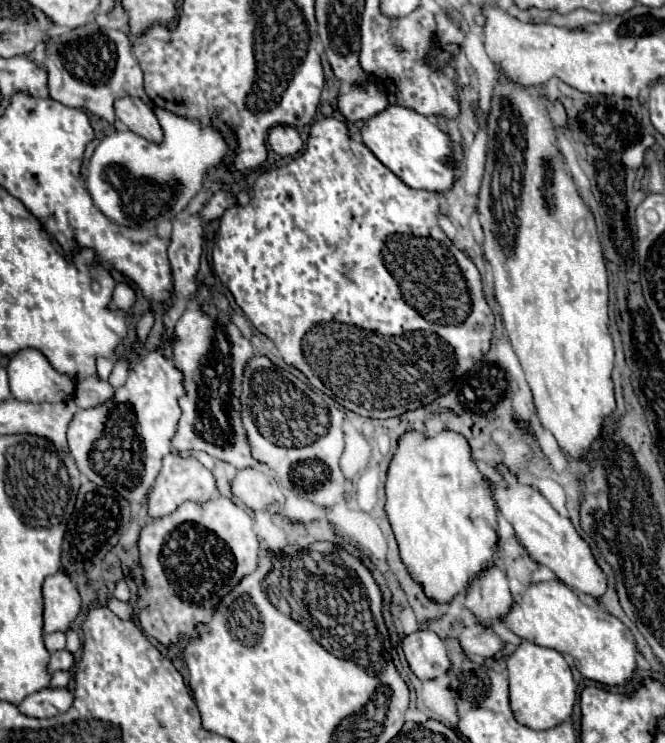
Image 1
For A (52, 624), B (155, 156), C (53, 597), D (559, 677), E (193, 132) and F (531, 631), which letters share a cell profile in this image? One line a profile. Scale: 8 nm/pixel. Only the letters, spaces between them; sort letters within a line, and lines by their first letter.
A C
B E
D
F

